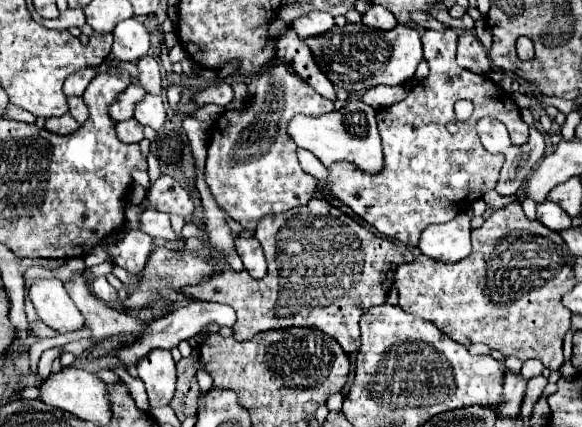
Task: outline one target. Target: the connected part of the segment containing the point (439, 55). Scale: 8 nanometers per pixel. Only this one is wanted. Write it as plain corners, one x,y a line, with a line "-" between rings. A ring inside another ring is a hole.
427,29
421,41
429,75
411,89
407,99
377,111
377,125
385,155
383,169
379,173
363,173
363,169
355,169
355,165
341,161
331,165
325,181
331,197
353,209
353,213
375,227
381,235
405,245
409,243
411,247
419,243
419,235
427,225
451,221
455,215
469,209
473,201
481,199
483,193
495,189
505,157
487,153
481,145
475,131
481,117
489,115
499,119
507,127
513,145
527,143
529,135
529,127
521,119
519,107
509,93
505,93
489,77
457,65
457,39
455,31
437,33
-
459,99
469,99
475,105
469,121
455,119
453,105
-
449,123
459,127
455,135
447,131

